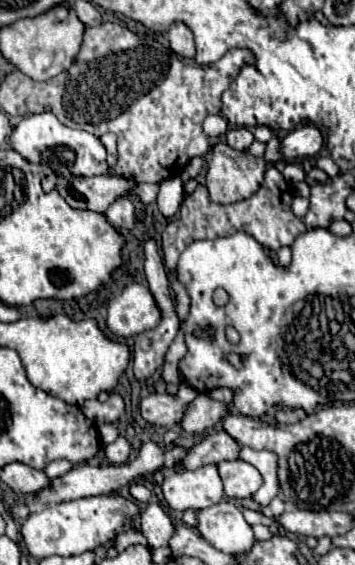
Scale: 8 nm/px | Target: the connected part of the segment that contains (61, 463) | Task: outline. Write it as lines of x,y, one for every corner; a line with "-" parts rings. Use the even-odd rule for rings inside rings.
58,460
49,463
43,470
49,478
60,477
73,468
73,465
67,460

